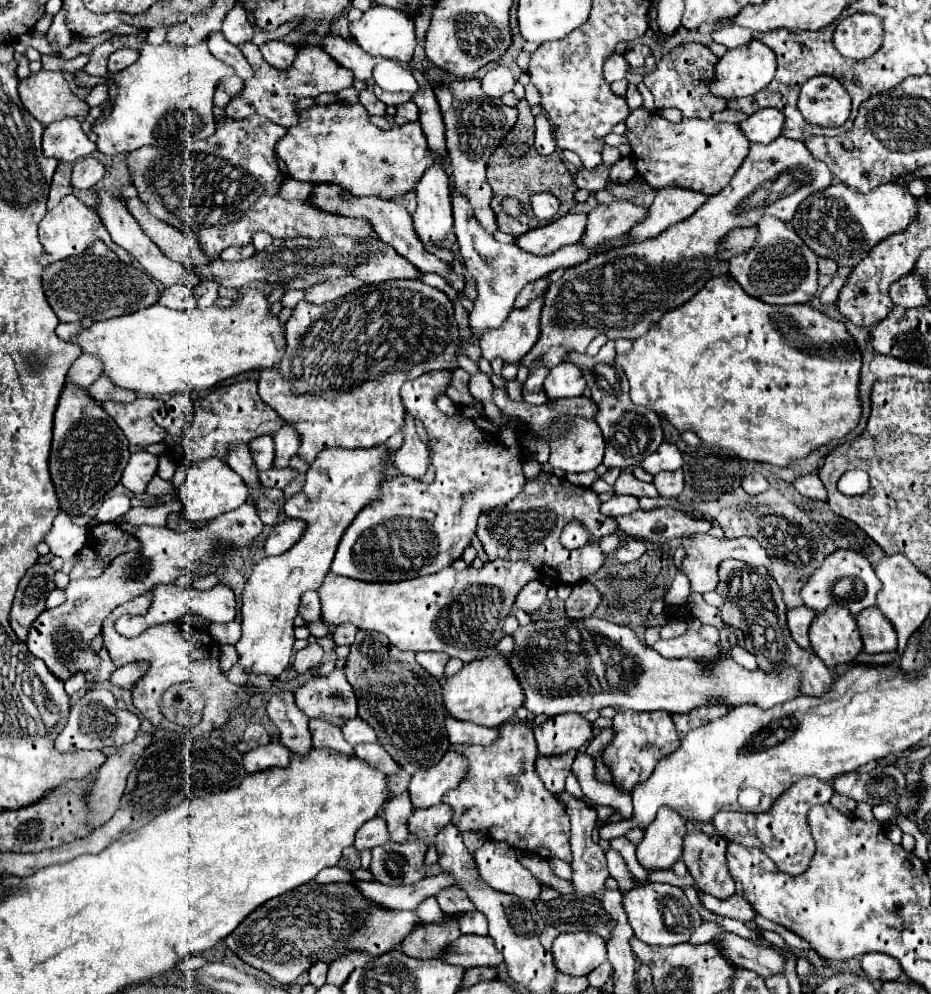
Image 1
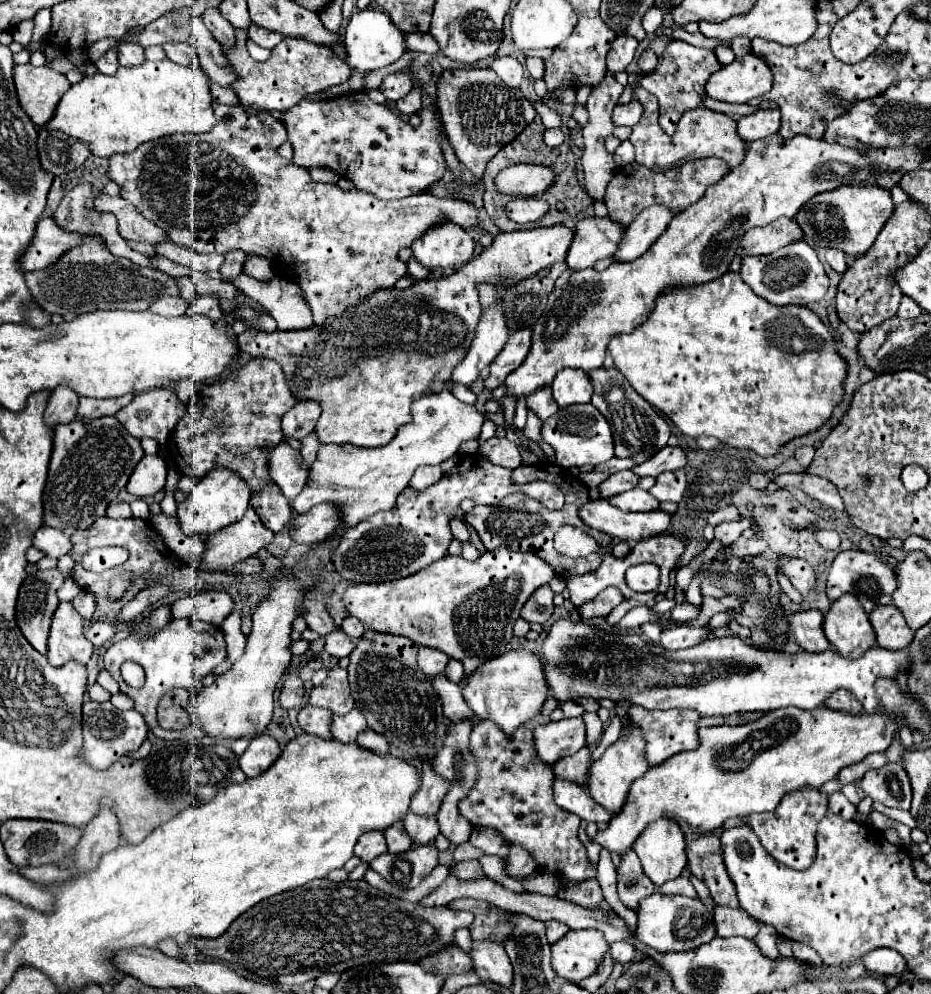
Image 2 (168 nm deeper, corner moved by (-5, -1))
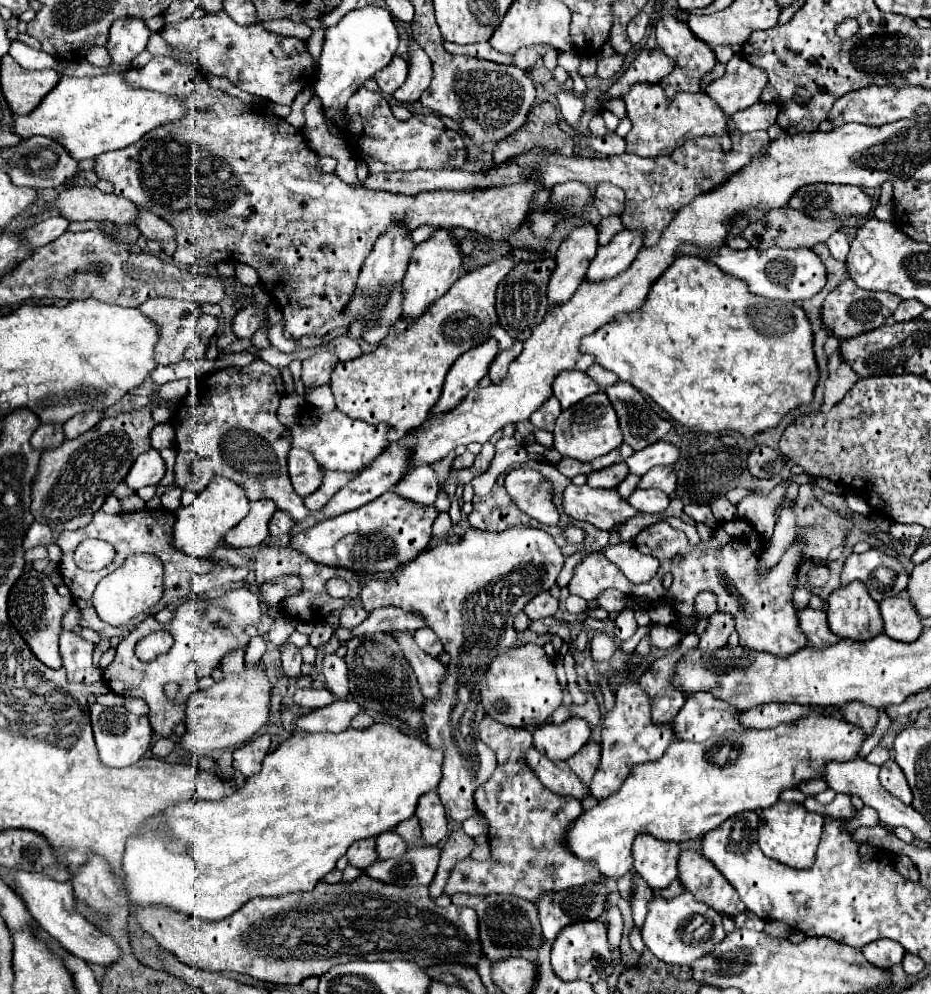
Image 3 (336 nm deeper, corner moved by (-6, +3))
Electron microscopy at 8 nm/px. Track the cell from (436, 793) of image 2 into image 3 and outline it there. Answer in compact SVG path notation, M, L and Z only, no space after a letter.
M431 791L419 799L415 815L419 819L425 845L439 845L447 837L447 815L437 791Z

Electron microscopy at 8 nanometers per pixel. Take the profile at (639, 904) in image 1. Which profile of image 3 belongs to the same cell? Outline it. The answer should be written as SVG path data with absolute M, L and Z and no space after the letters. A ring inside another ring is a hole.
M685 891L679 897L669 899L669 901L655 897L649 905L649 913L647 913L645 925L641 929L641 935L643 935L647 949L657 959L671 963L671 965L691 965L697 959L701 959L703 955L711 953L715 949L715 945L719 945L723 941L725 931L723 931L723 925L721 925L721 915L715 913L713 909L709 909L709 905L695 901L693 895ZM699 917L705 919L705 937L695 937L695 933L703 931L703 927L701 929L697 927Z

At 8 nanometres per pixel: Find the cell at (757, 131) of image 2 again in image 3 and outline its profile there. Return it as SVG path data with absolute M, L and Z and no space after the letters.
M759 101L747 109L737 111L731 119L739 131L751 133L751 131L759 131L759 129L769 129L775 123L777 113L779 113L779 107L775 103Z

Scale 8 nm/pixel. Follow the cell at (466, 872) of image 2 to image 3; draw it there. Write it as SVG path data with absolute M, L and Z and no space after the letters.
M483 717L479 735L497 755L497 769L491 779L475 791L477 809L489 821L489 861L477 861L467 857L455 865L447 881L445 893L467 895L491 895L505 893L517 895L527 901L539 901L545 893L563 891L569 887L581 887L585 883L597 883L603 877L595 873L595 865L579 861L563 845L563 833L577 815L583 813L581 801L575 797L563 797L551 793L537 777L519 761L519 749L527 749L533 737L527 729L507 727L493 717Z

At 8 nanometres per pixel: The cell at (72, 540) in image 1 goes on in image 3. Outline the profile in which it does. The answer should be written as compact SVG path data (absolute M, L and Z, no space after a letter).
M35 521L35 523L27 529L27 533L25 533L25 537L23 537L23 549L31 549L31 547L37 547L37 545L47 547L49 559L51 559L53 563L59 563L61 549L57 547L57 543L55 543L55 539L53 539L51 529L49 529L47 525L41 525L41 523Z

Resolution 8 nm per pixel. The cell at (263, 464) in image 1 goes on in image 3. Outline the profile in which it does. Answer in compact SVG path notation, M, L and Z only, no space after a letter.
M295 447L289 453L289 475L295 493L301 497L315 493L323 481L323 469L317 461L311 459L309 453L303 453L303 449Z

